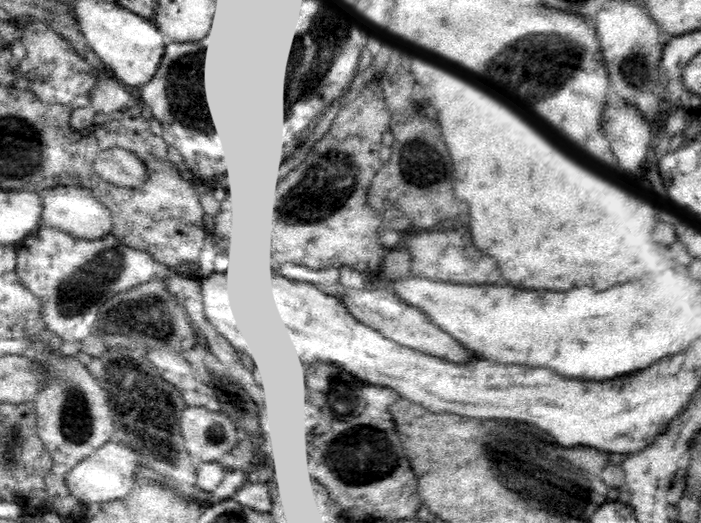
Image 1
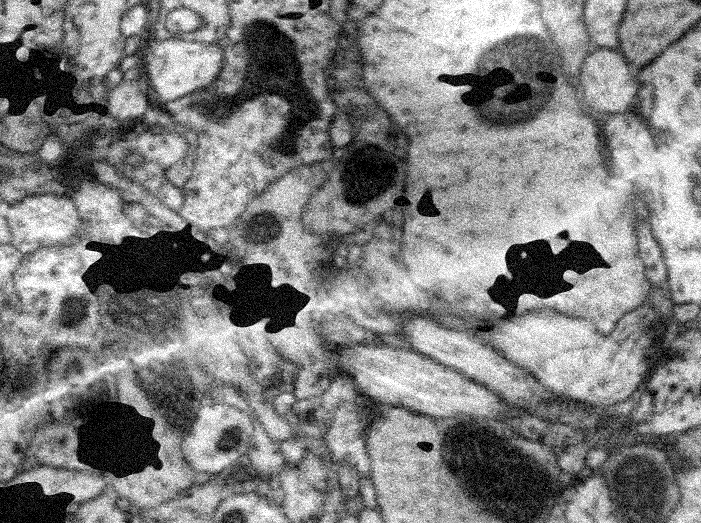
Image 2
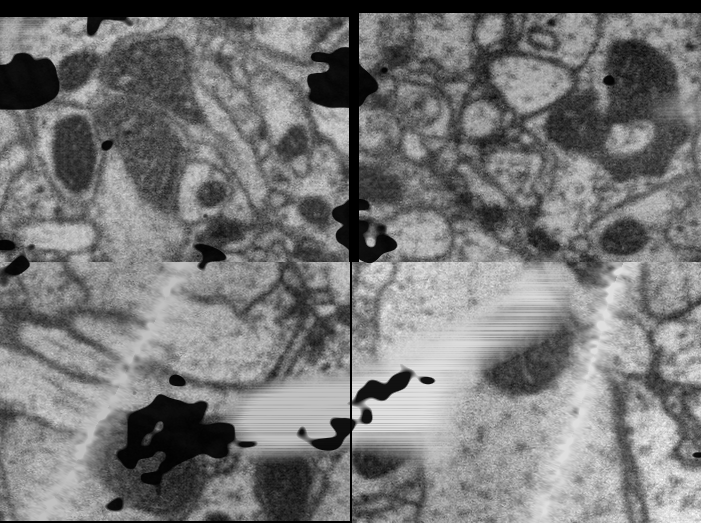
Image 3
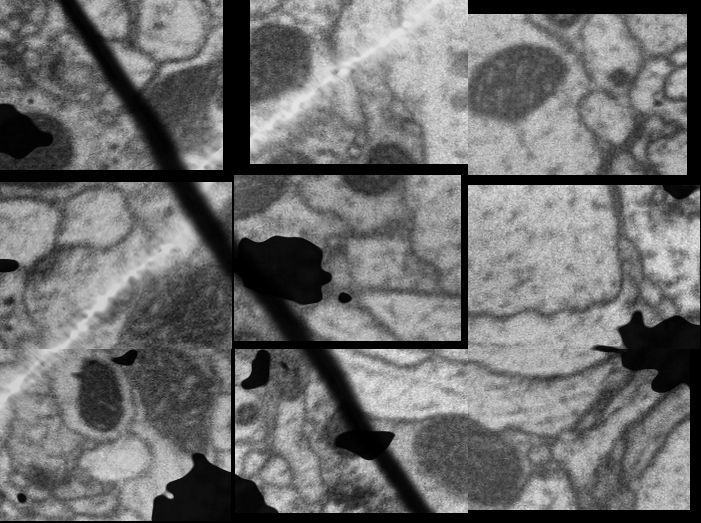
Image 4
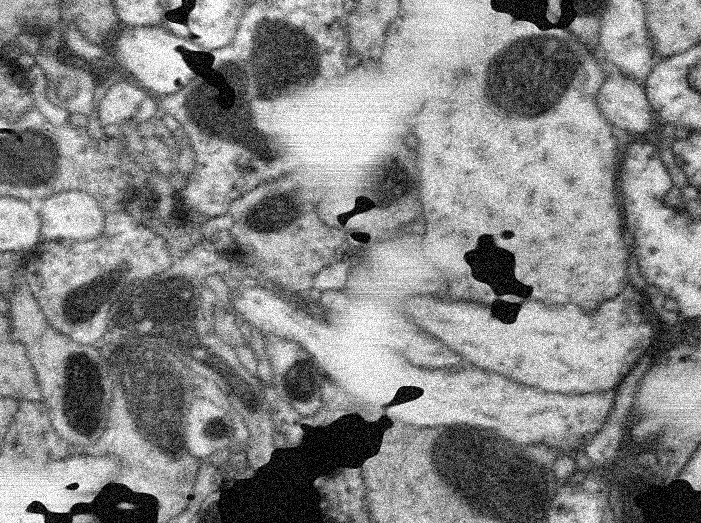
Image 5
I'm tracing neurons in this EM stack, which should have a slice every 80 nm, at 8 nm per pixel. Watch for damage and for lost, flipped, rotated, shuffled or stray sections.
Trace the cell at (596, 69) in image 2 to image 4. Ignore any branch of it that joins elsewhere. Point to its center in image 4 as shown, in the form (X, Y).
(605, 115)

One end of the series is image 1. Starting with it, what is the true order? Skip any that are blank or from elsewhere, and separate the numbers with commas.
1, 4, 5, 3, 2

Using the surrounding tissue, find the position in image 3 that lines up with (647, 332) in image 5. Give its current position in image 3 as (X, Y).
(299, 322)

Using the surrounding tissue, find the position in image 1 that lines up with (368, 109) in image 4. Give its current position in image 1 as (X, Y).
(395, 102)

